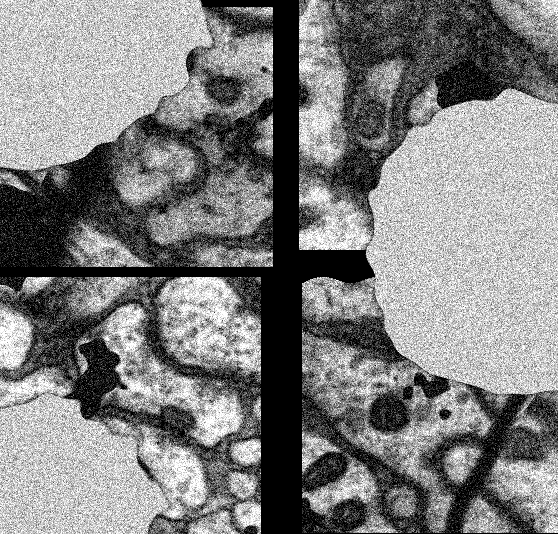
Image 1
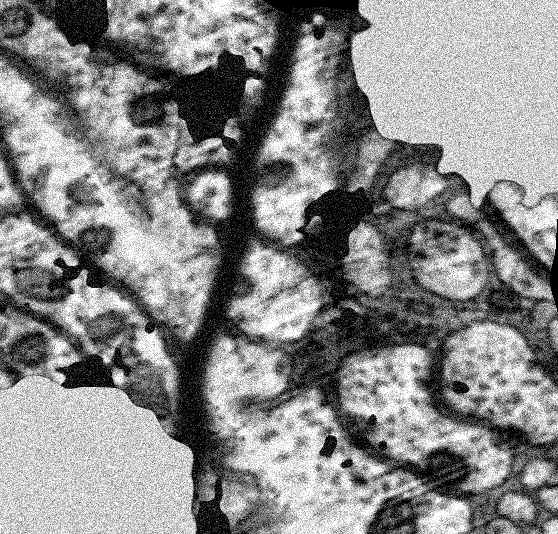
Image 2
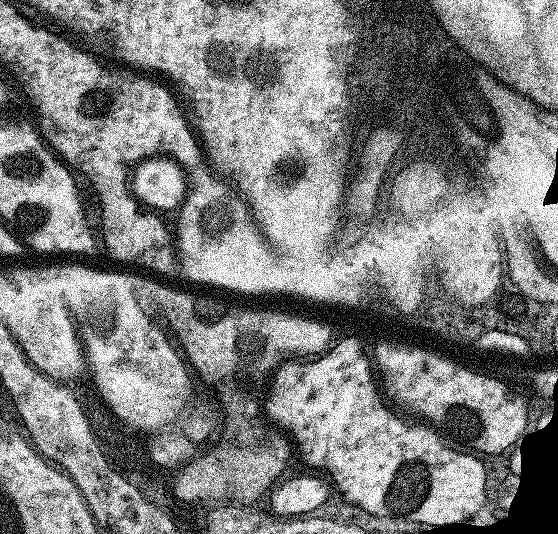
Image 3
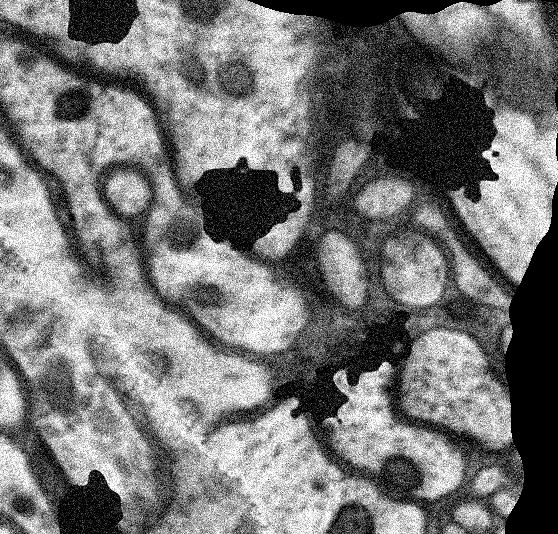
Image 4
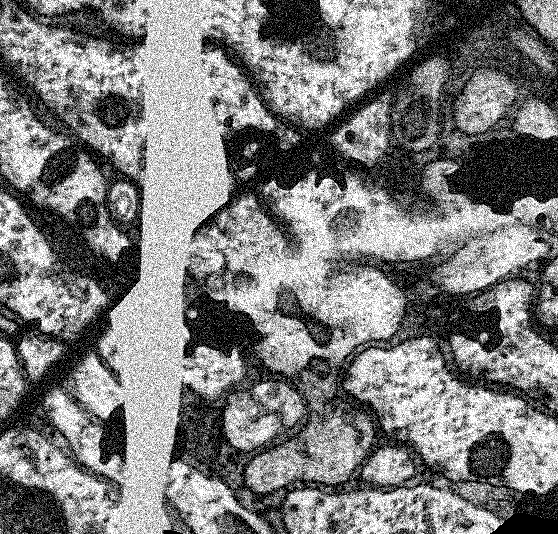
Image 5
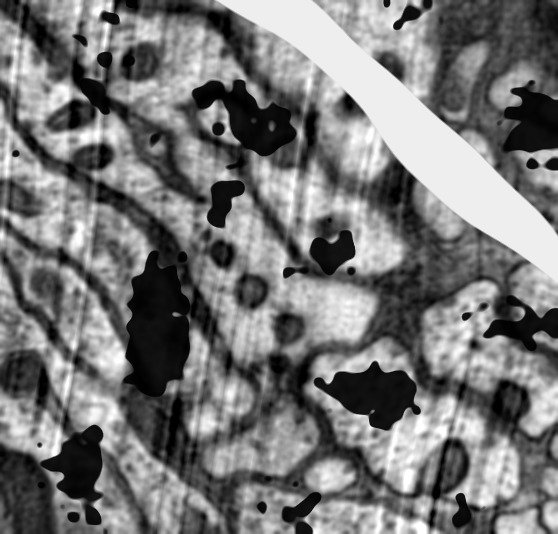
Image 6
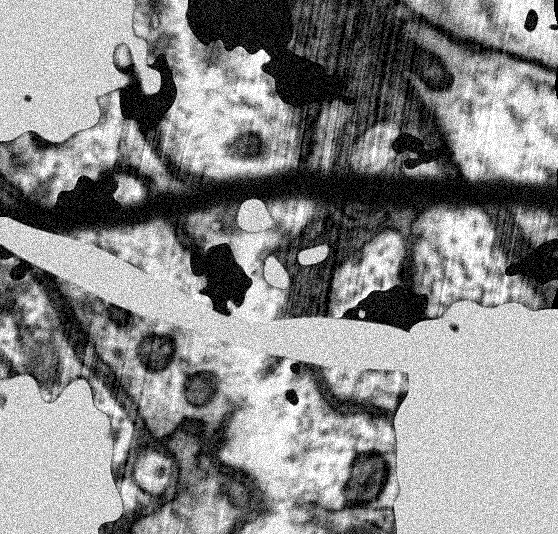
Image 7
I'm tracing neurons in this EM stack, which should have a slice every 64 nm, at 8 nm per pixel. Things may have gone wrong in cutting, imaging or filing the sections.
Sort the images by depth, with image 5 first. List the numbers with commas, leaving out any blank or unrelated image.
5, 1, 6, 7, 3, 2, 4

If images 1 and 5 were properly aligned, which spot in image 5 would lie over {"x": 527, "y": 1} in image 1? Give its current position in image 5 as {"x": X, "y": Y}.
{"x": 557, "y": 2}

